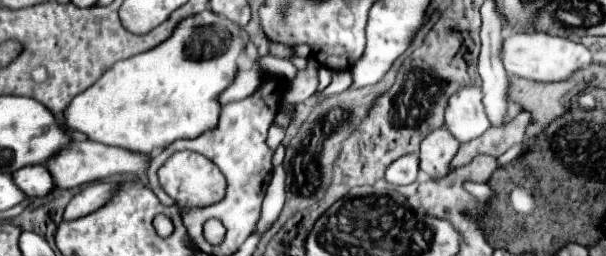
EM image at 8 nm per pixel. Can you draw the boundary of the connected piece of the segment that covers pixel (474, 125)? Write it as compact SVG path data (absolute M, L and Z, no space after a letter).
M466 86L448 100L446 128L460 144L482 136L490 128L480 100L482 90L476 86Z

